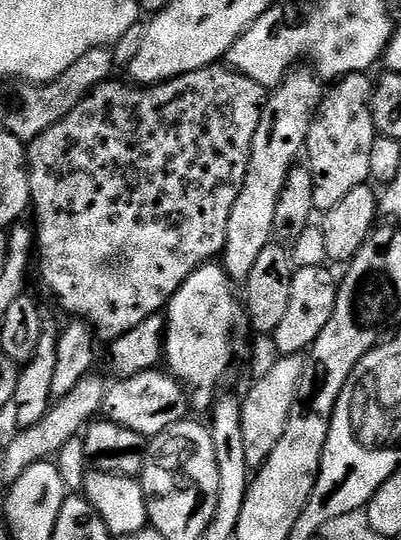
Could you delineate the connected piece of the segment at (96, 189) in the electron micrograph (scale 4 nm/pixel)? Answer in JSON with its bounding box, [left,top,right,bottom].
[27,64,267,340]

